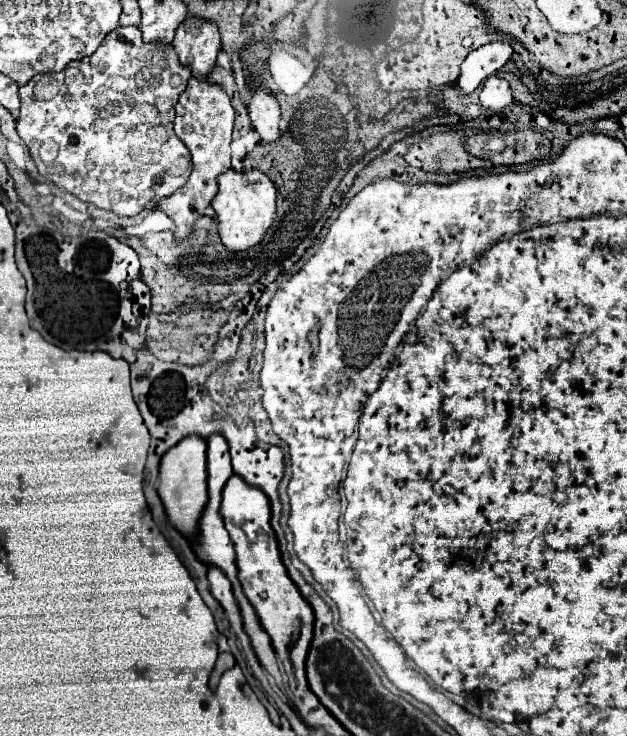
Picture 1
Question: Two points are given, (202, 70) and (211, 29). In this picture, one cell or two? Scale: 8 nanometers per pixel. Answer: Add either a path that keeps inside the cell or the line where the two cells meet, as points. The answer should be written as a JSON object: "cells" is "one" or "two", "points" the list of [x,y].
{"cells":"one","points":[[204,66]]}

